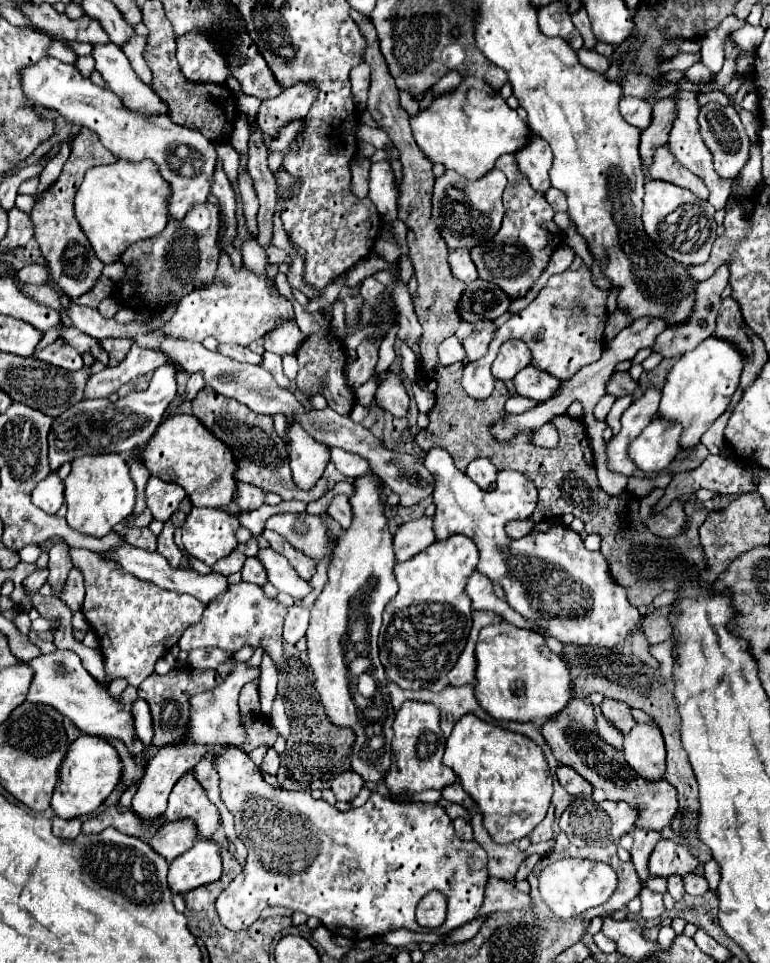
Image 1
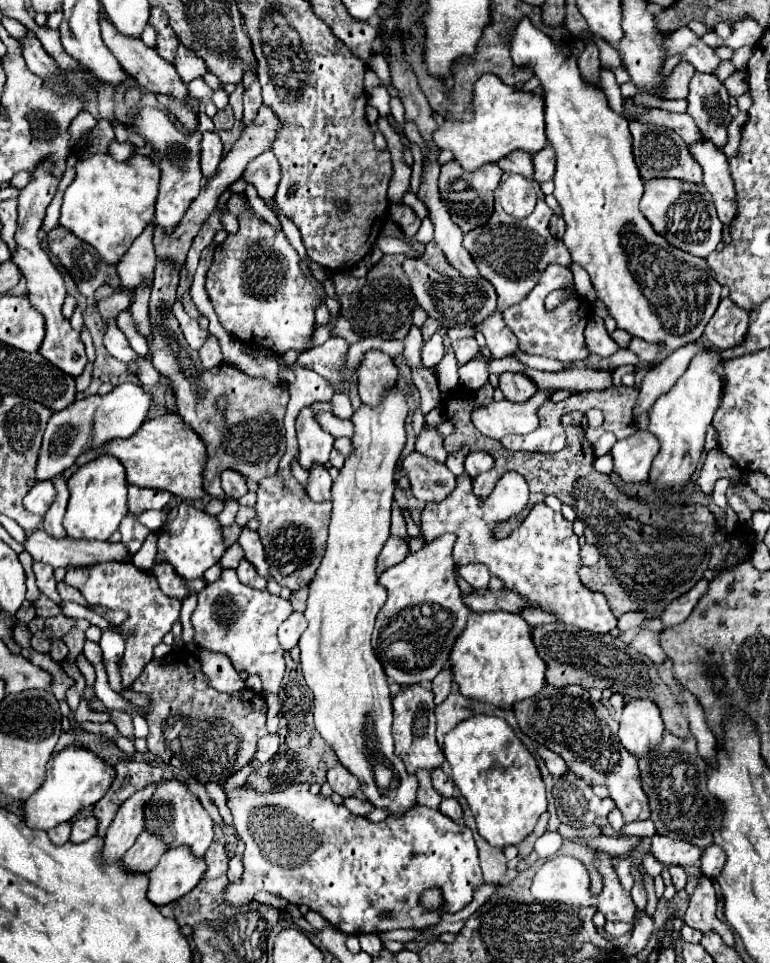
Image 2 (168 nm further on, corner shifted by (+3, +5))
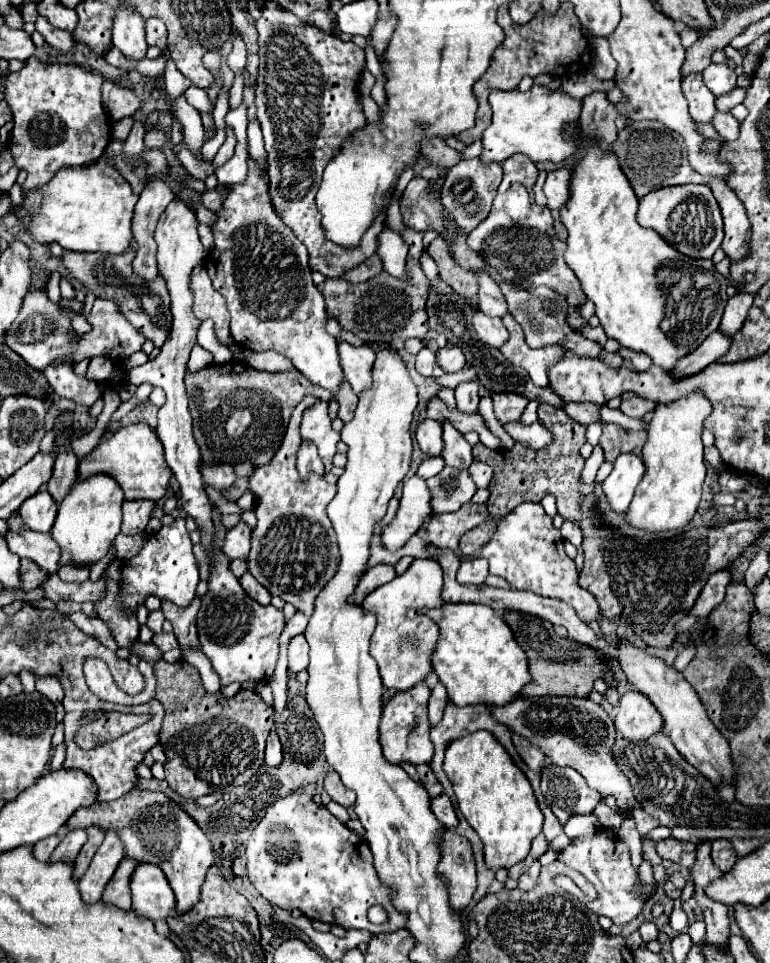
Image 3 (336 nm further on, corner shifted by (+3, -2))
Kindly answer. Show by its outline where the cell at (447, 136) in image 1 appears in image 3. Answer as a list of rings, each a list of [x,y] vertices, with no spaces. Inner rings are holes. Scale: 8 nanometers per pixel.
[[[532,85],[530,91],[522,93],[518,89],[514,91],[492,91],[490,93],[490,107],[492,107],[492,123],[482,133],[482,163],[504,163],[514,153],[528,155],[534,163],[548,161],[548,163],[560,163],[568,159],[576,145],[562,141],[560,131],[562,125],[568,121],[576,121],[580,115],[580,101],[560,93],[550,91],[548,87]]]

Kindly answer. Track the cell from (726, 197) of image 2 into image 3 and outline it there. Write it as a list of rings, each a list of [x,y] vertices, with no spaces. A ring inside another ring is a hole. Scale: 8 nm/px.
[[[712,177],[708,181],[708,187],[716,195],[724,219],[722,249],[732,261],[742,259],[748,253],[748,241],[750,241],[750,221],[746,217],[744,203],[740,203],[738,195],[722,179]]]

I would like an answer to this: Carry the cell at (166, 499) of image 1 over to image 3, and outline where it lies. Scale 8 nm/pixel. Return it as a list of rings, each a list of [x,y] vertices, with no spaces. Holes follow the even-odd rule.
[[[124,501],[124,505],[122,505],[122,511],[124,511],[122,533],[126,533],[126,535],[144,533],[154,507],[156,505],[152,501]]]

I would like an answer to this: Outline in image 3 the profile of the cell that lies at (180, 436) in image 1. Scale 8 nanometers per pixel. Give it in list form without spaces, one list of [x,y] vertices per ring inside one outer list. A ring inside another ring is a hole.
[[[134,423],[118,429],[112,439],[100,441],[98,447],[78,463],[80,479],[86,479],[96,473],[112,475],[124,489],[124,499],[150,499],[150,501],[162,499],[170,489],[170,481],[174,477],[172,469],[164,461],[162,443],[148,423]]]

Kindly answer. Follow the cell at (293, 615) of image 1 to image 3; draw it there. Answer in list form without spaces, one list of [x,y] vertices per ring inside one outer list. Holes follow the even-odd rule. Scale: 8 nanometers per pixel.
[[[300,633],[290,639],[288,645],[288,669],[298,673],[308,667],[308,643],[306,637]]]

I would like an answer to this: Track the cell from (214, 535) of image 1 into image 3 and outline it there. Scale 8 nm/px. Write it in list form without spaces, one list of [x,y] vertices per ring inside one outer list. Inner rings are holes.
[[[178,517],[172,525],[152,533],[142,551],[122,565],[122,581],[124,585],[120,587],[120,603],[128,611],[136,611],[136,605],[144,603],[148,593],[160,599],[168,599],[180,607],[186,607],[194,599],[196,587],[200,583],[200,569],[192,553],[192,541],[186,529],[186,519]]]

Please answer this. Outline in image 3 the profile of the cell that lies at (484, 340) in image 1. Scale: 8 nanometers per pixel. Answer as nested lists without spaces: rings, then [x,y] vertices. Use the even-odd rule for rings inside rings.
[[[446,345],[444,349],[438,351],[438,365],[446,371],[446,373],[456,373],[466,365],[466,357],[462,353],[460,347],[456,345]]]

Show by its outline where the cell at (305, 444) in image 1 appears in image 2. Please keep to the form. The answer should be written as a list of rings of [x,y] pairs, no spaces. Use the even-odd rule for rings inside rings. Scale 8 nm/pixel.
[[[304,408],[300,412],[296,420],[296,432],[300,444],[300,466],[308,468],[312,460],[320,460],[320,464],[326,464],[334,448],[334,438],[318,424],[316,412],[312,408]]]

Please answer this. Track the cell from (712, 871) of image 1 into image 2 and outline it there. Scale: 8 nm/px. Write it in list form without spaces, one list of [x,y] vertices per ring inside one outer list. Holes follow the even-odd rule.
[[[710,844],[710,846],[704,848],[704,854],[700,858],[700,868],[702,868],[702,872],[706,876],[716,878],[720,874],[720,870],[722,870],[724,862],[726,862],[726,852],[720,846]]]

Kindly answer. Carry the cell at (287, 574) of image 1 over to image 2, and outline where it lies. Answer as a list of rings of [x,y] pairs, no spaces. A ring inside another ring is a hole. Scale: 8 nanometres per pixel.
[[[242,528],[238,540],[240,548],[244,550],[246,554],[246,560],[256,568],[256,572],[264,578],[270,578],[268,576],[268,562],[266,562],[266,556],[264,556],[264,546],[260,544],[260,538],[258,538],[258,532],[250,530],[250,528]]]

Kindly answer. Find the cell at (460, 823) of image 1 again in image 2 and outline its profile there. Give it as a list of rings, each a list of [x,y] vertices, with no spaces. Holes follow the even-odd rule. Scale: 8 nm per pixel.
[[[442,798],[438,810],[440,810],[444,816],[448,816],[448,818],[452,818],[452,820],[456,820],[456,822],[462,820],[462,806],[458,804],[456,798]]]

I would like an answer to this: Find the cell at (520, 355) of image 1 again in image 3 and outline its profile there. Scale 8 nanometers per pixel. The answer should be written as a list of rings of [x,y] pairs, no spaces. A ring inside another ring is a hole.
[[[482,311],[474,315],[474,331],[478,333],[478,339],[488,345],[500,349],[508,341],[508,331],[502,325],[502,319],[498,317],[488,317]]]

